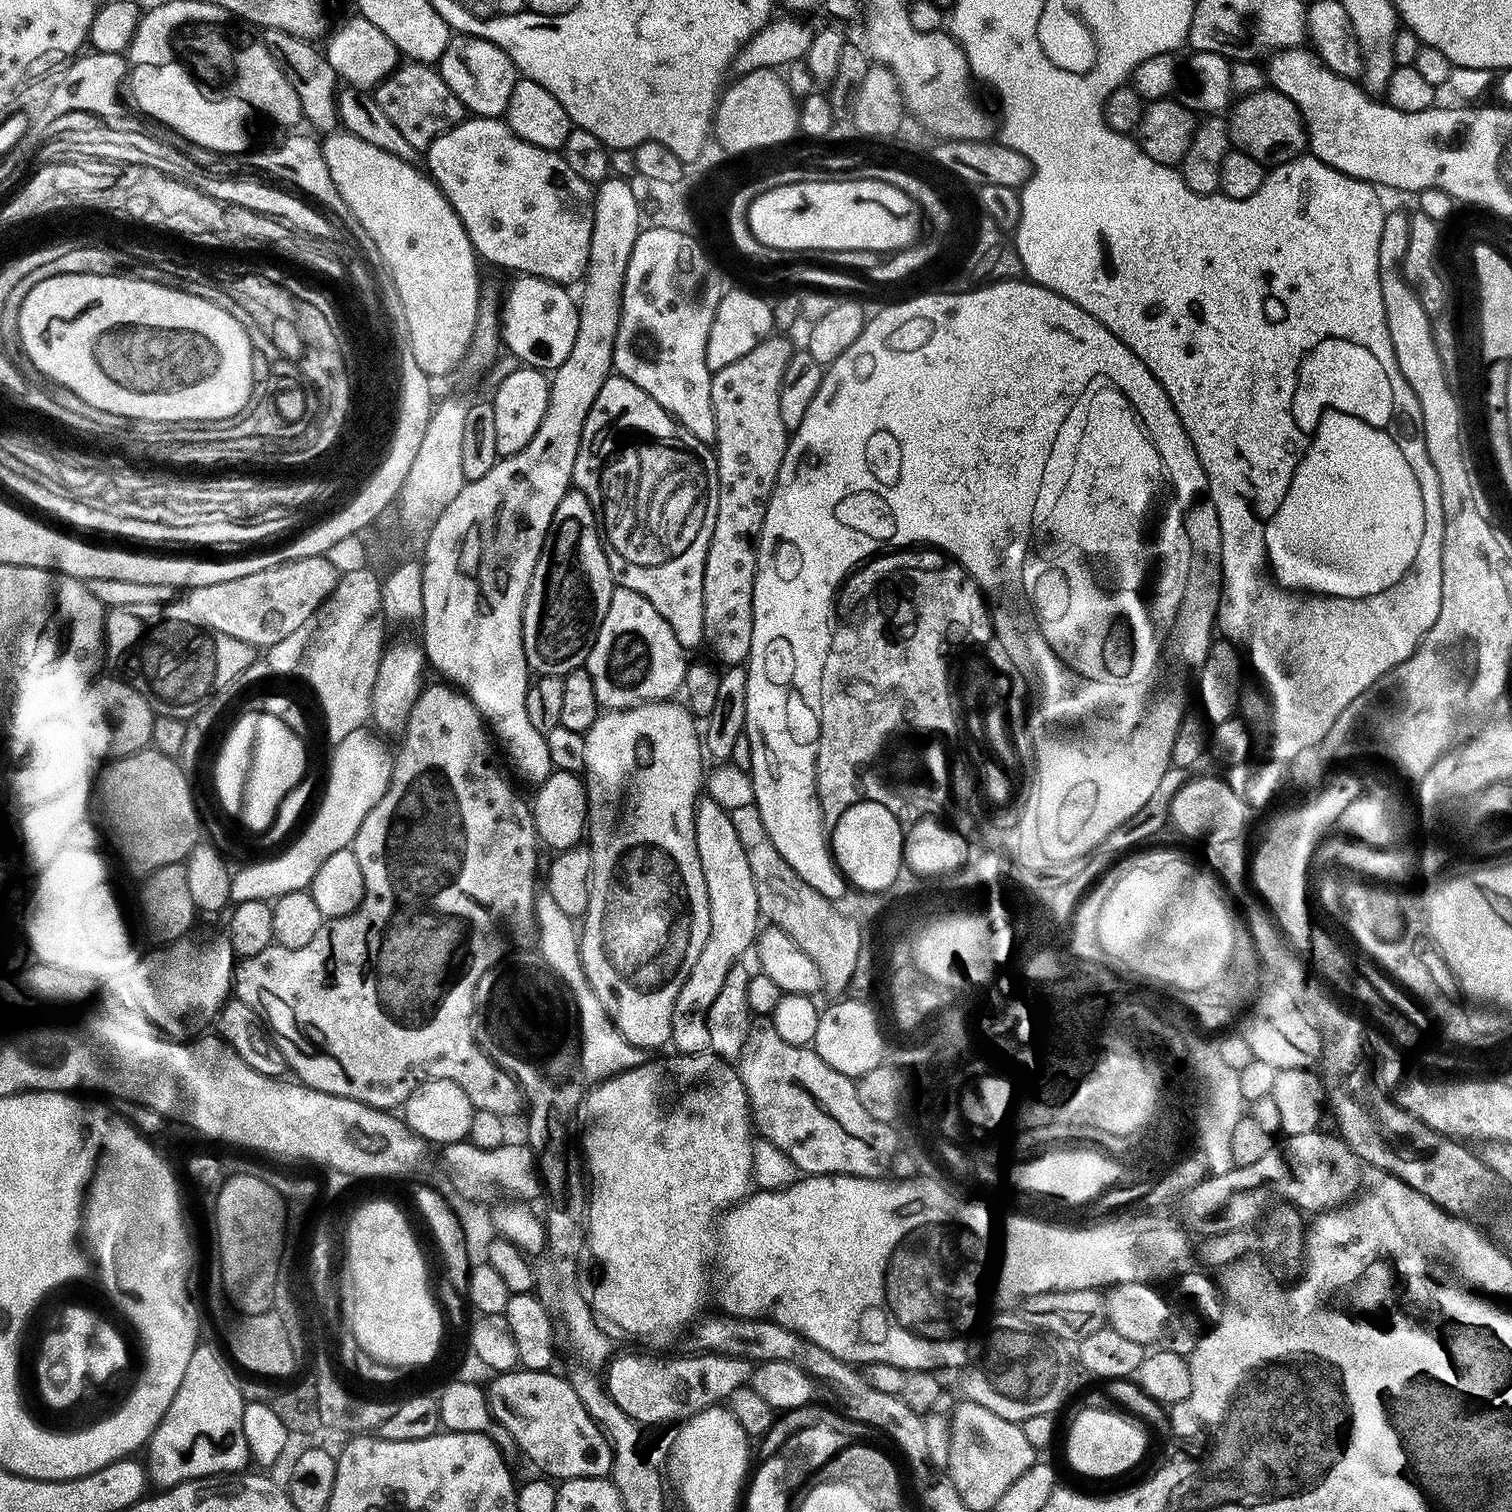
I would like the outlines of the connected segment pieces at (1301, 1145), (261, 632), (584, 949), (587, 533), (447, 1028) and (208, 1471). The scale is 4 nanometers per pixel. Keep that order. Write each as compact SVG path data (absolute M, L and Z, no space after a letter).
M1317 1130L1291 1137L1287 1143L1286 1174L1288 1172L1288 1181L1283 1181L1283 1195L1287 1199L1292 1199L1289 1201L1300 1212L1323 1214L1337 1210L1345 1207L1361 1191L1359 1188L1362 1162L1358 1154L1350 1150L1350 1146L1341 1140L1339 1135L1327 1136L1324 1130Z
M327 555L302 557L297 560L284 561L269 569L256 571L254 574L237 578L230 582L217 582L214 586L198 586L187 593L186 607L189 614L206 628L212 628L218 634L230 634L230 638L238 638L238 642L246 642L256 650L267 650L274 642L282 642L289 634L294 634L314 610L334 590L338 579L338 571L331 564Z
M655 700L633 708L618 708L601 711L594 726L583 733L585 738L585 764L582 779L588 790L590 801L590 819L586 829L586 840L592 849L592 877L588 879L590 886L590 902L582 917L580 934L580 958L586 978L590 982L590 990L597 995L602 1010L614 1022L614 1026L635 1048L651 1050L667 1045L672 1039L672 1011L678 998L678 990L682 990L682 982L686 982L686 974L690 974L690 966L694 966L698 954L702 954L702 946L706 946L706 938L710 934L710 902L706 894L706 878L702 874L702 862L698 862L698 842L694 834L694 818L696 802L702 795L706 779L706 757L702 747L702 736L696 732L697 721L692 712L683 703L676 704L672 700Z
M570 490L558 502L558 508L550 518L548 533L542 542L524 603L522 638L526 662L533 673L564 677L567 672L585 667L588 652L592 649L592 639L606 614L606 606L610 606L613 587L612 571L606 562L604 547L600 545L600 529L590 502L586 502L583 492Z
M447 682L429 683L420 689L420 697L410 710L408 725L399 737L400 749L395 749L393 774L385 796L366 814L351 849L362 866L364 897L349 916L329 919L314 934L307 946L298 950L286 950L286 946L272 943L262 954L243 957L234 968L235 999L246 1002L268 1026L268 1031L276 1037L282 1054L286 1054L289 1069L296 1072L299 1083L334 1094L342 1098L369 1104L372 1108L400 1110L419 1084L428 1080L449 1080L458 1082L470 1098L476 1111L490 1110L505 1118L516 1116L526 1104L526 1097L520 1084L506 1070L502 1070L481 1050L476 1042L474 1031L474 994L478 978L490 970L505 955L509 947L507 936L516 936L533 927L536 910L536 848L538 837L532 821L532 810L527 799L523 800L508 785L508 780L492 765L493 741L480 711L472 705L472 699Z
M204 1342L197 1343L194 1354L190 1354L190 1363L186 1365L186 1374L182 1374L178 1394L174 1394L174 1402L170 1402L166 1414L160 1420L160 1425L152 1431L152 1436L146 1445L146 1453L148 1452L146 1471L149 1481L157 1489L167 1490L187 1480L216 1478L212 1476L218 1475L219 1472L240 1474L247 1469L244 1467L250 1464L246 1434L242 1430L242 1414L246 1397L240 1389L239 1382L232 1377L233 1369L229 1361L223 1355L221 1356L210 1345Z

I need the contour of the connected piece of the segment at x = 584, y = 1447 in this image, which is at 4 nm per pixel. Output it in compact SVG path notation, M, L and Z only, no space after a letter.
M513 1370L510 1372L502 1372L493 1375L491 1378L492 1385L487 1385L486 1391L488 1393L488 1409L492 1411L492 1419L497 1424L501 1424L506 1431L511 1434L516 1443L517 1449L521 1453L525 1452L528 1455L528 1460L536 1468L541 1468L545 1477L551 1478L556 1482L563 1482L565 1480L573 1480L574 1478L604 1478L609 1475L612 1468L612 1445L610 1445L607 1437L604 1436L603 1430L592 1420L590 1414L586 1412L586 1407L582 1406L582 1402L578 1400L578 1395L575 1394L574 1389L570 1386L570 1382L563 1375L555 1376L555 1371L549 1370L547 1372L529 1372L527 1370Z

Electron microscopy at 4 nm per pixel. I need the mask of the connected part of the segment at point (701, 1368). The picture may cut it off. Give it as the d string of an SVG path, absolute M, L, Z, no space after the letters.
M717 1352L692 1355L696 1356L668 1361L613 1355L606 1365L607 1392L622 1411L640 1425L676 1426L702 1410L723 1405L738 1386L752 1379L753 1361Z

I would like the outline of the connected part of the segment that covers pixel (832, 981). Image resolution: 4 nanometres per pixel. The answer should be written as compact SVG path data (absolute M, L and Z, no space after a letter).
M755 803L748 806L741 806L731 811L732 821L734 822L734 831L737 832L739 840L742 842L742 850L746 853L746 859L750 862L750 874L754 874L754 890L758 890L758 906L760 915L769 925L781 928L806 954L810 956L810 962L818 966L820 971L820 982L823 991L829 992L832 998L840 998L847 993L852 986L852 976L855 973L855 963L858 962L859 950L862 947L860 941L861 925L855 919L847 920L842 913L836 909L837 905L826 899L810 882L802 882L798 874L778 854L778 846L770 842L770 834L766 834L766 822L762 822L762 814L758 811Z

